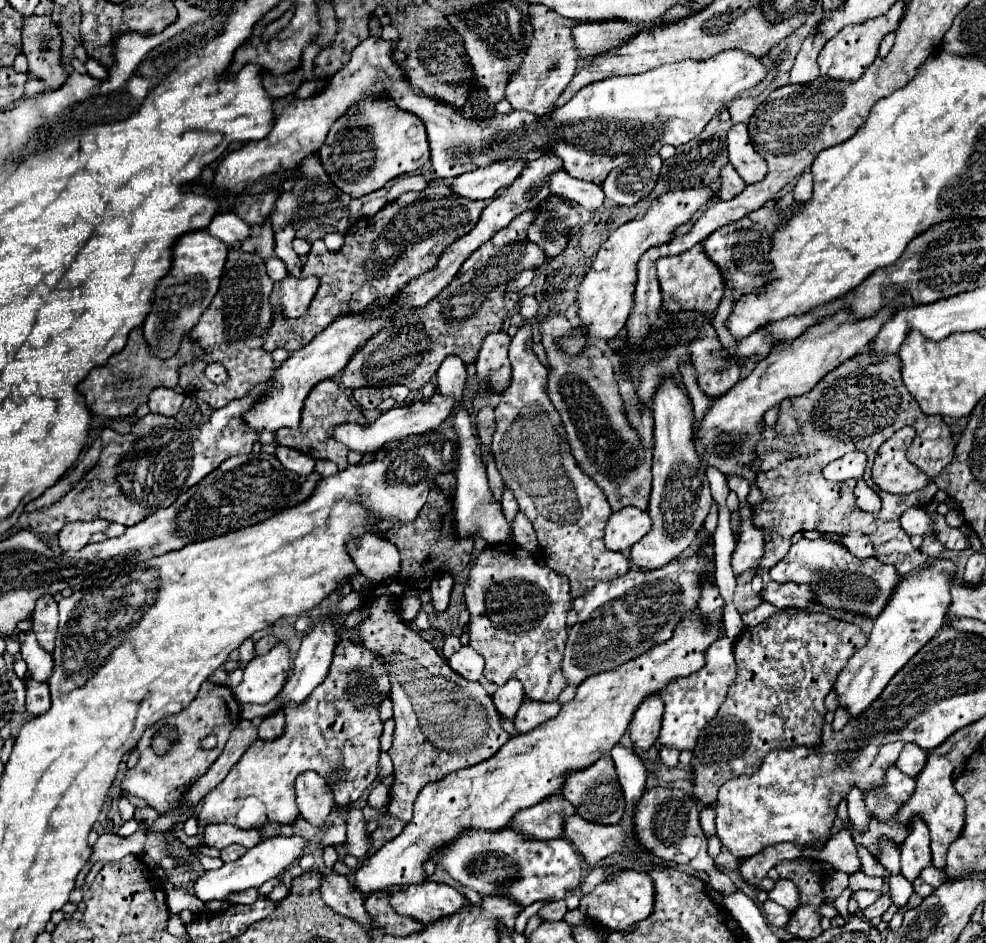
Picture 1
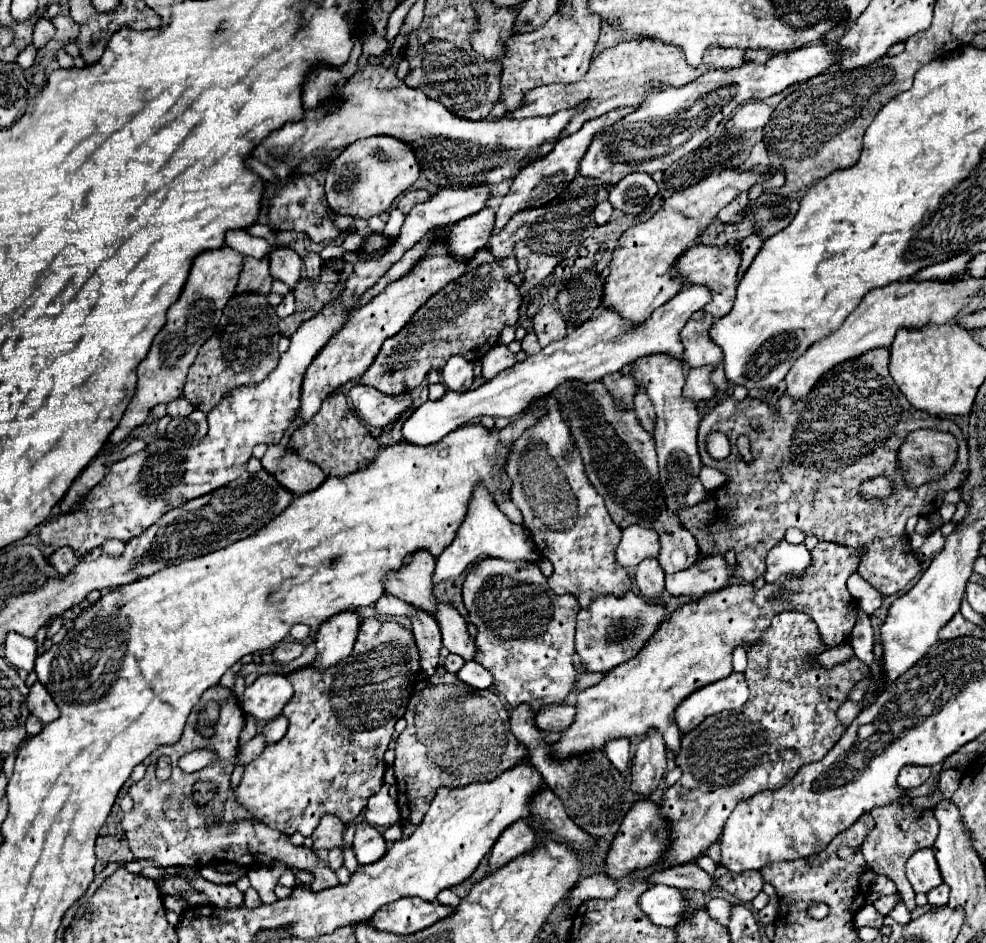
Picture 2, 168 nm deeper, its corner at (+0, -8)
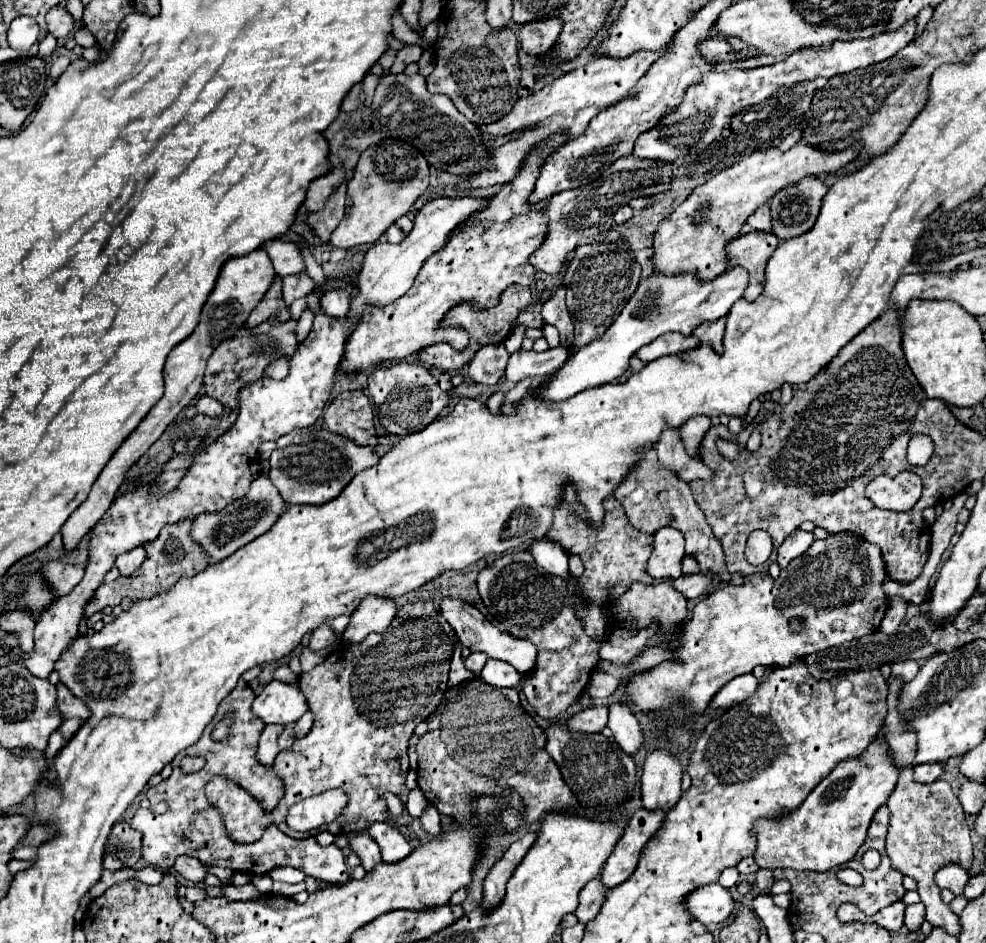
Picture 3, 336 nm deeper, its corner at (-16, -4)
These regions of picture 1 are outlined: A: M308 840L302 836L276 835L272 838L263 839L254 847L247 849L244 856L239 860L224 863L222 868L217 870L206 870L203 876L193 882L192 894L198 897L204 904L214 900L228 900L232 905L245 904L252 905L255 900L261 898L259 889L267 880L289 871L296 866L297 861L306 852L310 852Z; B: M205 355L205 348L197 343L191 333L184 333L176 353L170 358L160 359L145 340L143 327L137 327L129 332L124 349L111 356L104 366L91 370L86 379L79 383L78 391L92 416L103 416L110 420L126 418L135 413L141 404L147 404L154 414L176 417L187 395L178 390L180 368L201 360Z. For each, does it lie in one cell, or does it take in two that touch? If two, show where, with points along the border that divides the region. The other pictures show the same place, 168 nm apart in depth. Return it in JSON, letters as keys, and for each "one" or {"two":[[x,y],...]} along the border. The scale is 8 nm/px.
{"A":{"two":[[259,888],[247,887],[242,891],[232,893],[227,899]]},"B":{"two":[[177,389],[165,386],[156,387],[148,395],[147,403]]}}

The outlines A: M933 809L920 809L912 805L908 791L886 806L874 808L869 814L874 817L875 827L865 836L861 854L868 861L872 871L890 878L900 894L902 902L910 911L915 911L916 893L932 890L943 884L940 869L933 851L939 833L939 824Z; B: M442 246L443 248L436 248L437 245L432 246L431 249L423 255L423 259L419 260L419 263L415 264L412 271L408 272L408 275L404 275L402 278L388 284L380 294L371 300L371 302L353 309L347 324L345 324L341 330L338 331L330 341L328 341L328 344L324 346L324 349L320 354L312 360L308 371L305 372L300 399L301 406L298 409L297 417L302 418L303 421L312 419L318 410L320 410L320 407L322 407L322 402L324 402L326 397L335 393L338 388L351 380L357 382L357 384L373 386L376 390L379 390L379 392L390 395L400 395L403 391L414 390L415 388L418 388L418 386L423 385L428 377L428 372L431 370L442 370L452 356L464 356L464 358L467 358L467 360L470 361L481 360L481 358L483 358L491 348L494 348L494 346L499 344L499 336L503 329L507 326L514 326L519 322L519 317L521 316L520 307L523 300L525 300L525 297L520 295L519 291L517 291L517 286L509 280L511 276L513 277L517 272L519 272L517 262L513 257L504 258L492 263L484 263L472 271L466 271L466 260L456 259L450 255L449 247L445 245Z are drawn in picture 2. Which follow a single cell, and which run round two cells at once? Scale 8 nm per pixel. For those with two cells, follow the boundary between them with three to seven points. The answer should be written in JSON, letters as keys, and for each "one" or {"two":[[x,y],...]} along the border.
{"A":{"two":[[932,849],[924,847],[916,850],[905,864],[907,880],[915,893]]},"B":{"two":[[466,271],[432,295],[396,333],[388,337],[383,342],[367,370],[355,381]]}}

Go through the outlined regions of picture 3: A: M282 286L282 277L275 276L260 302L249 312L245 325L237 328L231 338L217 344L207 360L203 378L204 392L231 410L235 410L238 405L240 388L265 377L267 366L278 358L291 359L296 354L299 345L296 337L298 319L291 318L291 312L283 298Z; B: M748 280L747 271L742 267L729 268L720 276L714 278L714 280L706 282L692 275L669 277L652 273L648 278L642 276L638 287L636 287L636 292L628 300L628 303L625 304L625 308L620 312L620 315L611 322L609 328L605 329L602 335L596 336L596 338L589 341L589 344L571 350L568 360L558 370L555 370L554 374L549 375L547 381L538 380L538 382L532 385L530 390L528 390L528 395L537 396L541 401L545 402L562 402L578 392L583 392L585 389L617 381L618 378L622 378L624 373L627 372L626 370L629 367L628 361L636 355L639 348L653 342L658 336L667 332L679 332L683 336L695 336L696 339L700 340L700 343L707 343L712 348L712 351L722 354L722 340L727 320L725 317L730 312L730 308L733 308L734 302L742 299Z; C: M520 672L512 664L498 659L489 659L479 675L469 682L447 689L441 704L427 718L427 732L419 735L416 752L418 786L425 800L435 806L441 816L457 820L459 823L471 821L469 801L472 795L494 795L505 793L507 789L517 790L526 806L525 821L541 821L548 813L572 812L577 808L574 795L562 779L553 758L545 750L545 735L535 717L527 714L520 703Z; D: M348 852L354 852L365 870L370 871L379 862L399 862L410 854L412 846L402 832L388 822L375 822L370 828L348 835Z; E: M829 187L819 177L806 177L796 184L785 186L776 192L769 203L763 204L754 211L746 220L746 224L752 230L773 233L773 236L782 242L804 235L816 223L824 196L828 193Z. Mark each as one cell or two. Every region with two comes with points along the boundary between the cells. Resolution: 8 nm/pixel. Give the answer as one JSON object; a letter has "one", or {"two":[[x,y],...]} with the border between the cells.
{"A":{"two":[[290,317],[283,320],[277,314],[273,314],[254,326],[244,325]]},"B":{"two":[[724,317],[720,316],[716,319],[702,322],[691,334]]},"C":{"two":[[478,675],[493,686],[516,686],[518,688]]},"D":{"two":[[367,830],[379,848],[381,860]]},"E":{"two":[[769,203],[770,218],[771,232]]}}

